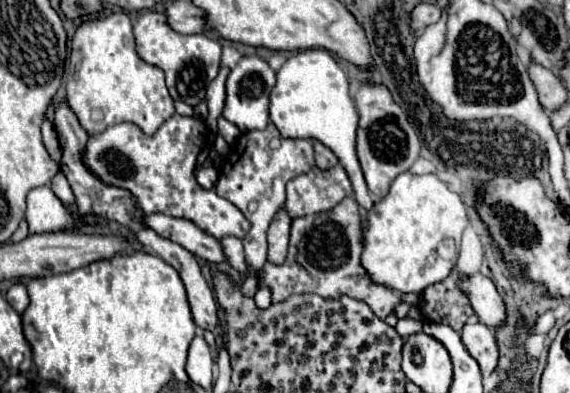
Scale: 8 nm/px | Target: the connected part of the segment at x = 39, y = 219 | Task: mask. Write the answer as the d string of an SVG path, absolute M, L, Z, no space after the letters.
M47 185L29 191L25 219L29 233L57 233L95 223L95 215L71 213L71 209L63 205Z

